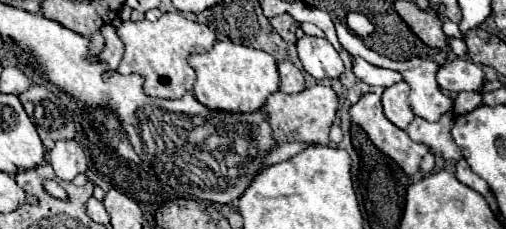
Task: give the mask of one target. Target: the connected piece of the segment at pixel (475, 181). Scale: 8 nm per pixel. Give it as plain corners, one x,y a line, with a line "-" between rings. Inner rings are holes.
458,160
458,164
456,164
456,178
458,178
462,184
470,186
472,190
480,192
482,196
486,196
486,194
490,192
488,182
484,182
484,178
480,178
478,174
474,174
474,172
470,170
470,166
468,166
466,160

